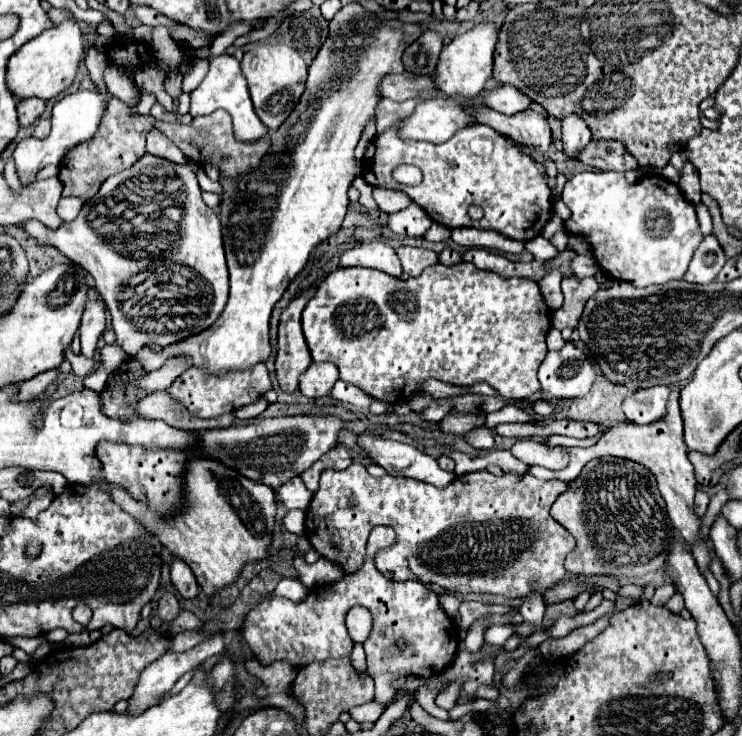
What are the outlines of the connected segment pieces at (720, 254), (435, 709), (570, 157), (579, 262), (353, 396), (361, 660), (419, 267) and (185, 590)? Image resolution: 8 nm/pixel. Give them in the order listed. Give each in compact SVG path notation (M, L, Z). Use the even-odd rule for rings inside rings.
M710 234L700 242L698 250L694 252L694 258L690 262L690 268L684 276L684 280L694 282L694 284L708 284L708 282L716 280L724 262L726 262L724 250L722 250L718 238Z
M438 677L431 678L427 683L416 690L415 700L430 715L440 720L450 720L448 712L435 704L435 698L442 690Z
M568 116L562 120L562 142L564 142L564 156L568 162L576 162L580 150L588 146L588 126L578 116Z
M576 255L570 264L572 274L578 279L593 276L598 272L599 266L592 256Z
M340 379L337 380L330 395L338 401L346 402L365 409L369 408L373 400L362 390L356 388L356 386Z
M354 644L354 650L352 650L352 654L350 654L350 660L352 660L352 666L356 668L356 670L366 670L366 658L364 658L364 648L362 648L362 644Z
M400 246L396 250L396 254L400 256L402 262L402 268L404 268L404 274L408 276L416 276L420 274L424 268L432 266L438 262L438 254L430 248L416 248L416 246Z
M172 558L172 562L170 562L170 578L172 578L174 588L184 598L194 598L198 594L198 582L196 582L192 570L188 568L188 564L182 562L180 558Z

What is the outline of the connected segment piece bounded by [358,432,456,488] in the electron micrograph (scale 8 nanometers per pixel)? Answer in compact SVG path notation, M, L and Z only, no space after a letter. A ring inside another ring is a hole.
M364 432L358 438L358 444L392 476L410 476L438 488L444 488L456 478L454 472L442 470L438 460L424 450L394 440L382 440L376 432Z

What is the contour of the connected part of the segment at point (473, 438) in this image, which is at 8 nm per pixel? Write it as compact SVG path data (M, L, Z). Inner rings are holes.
M476 428L476 430L468 432L466 438L468 438L468 442L470 442L474 448L478 448L478 450L482 450L482 448L492 448L492 446L494 446L494 438L492 438L492 434L490 434L488 428Z

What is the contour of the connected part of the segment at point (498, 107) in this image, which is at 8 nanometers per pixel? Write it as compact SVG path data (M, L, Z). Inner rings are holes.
M498 86L492 90L492 96L488 96L488 108L496 110L496 112L502 112L502 114L520 114L520 112L526 112L526 110L532 110L532 100L520 92L518 88L512 88L512 86Z

